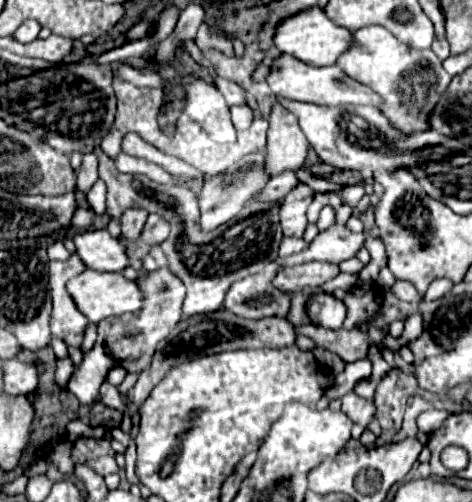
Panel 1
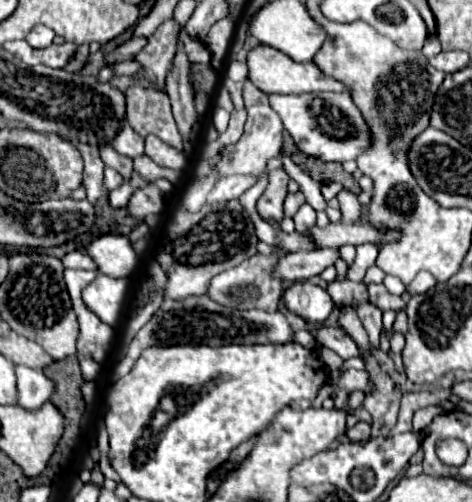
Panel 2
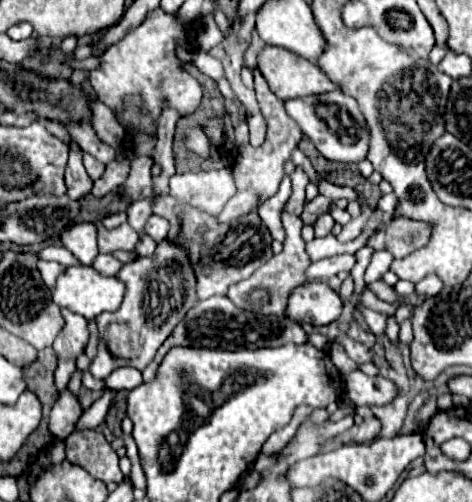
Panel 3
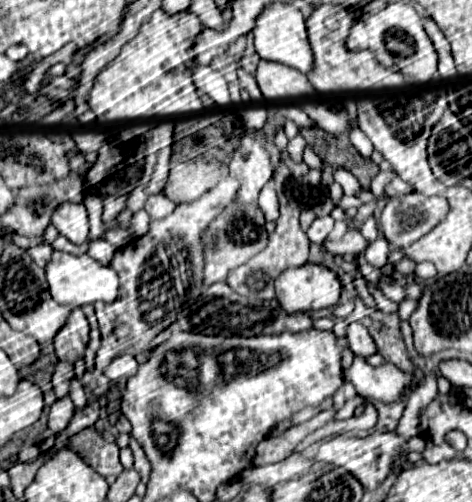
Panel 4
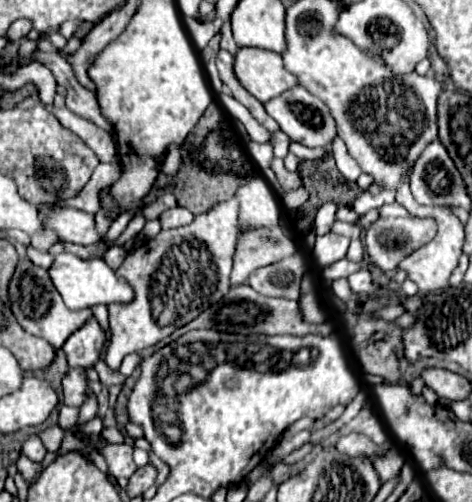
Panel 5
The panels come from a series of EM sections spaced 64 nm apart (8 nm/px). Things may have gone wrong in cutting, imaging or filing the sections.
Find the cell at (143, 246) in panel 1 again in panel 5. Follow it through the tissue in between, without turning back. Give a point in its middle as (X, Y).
(180, 216)

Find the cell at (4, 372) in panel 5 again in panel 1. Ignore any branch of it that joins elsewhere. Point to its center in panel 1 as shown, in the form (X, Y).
(21, 378)

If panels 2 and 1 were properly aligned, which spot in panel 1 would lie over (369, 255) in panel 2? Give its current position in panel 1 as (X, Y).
(382, 260)

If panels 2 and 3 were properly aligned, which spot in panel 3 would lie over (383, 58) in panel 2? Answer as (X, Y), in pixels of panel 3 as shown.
(393, 62)

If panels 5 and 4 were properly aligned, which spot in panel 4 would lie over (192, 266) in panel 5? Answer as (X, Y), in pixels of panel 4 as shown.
(176, 262)

